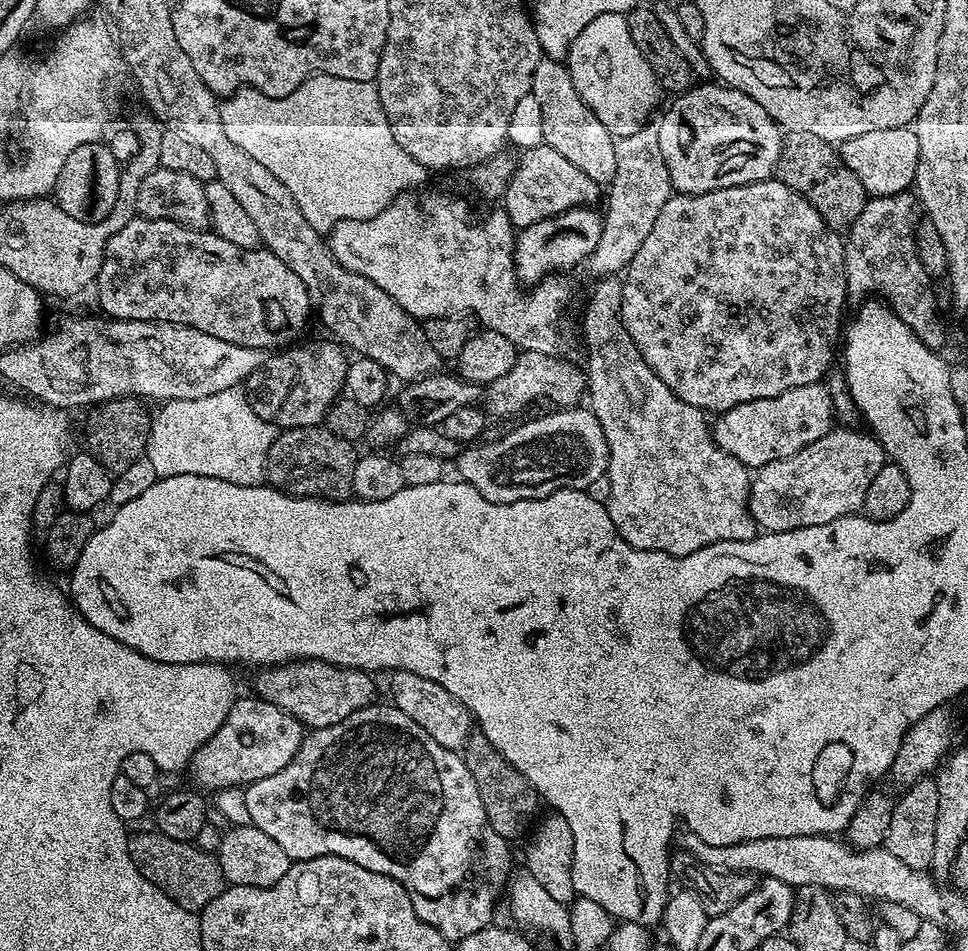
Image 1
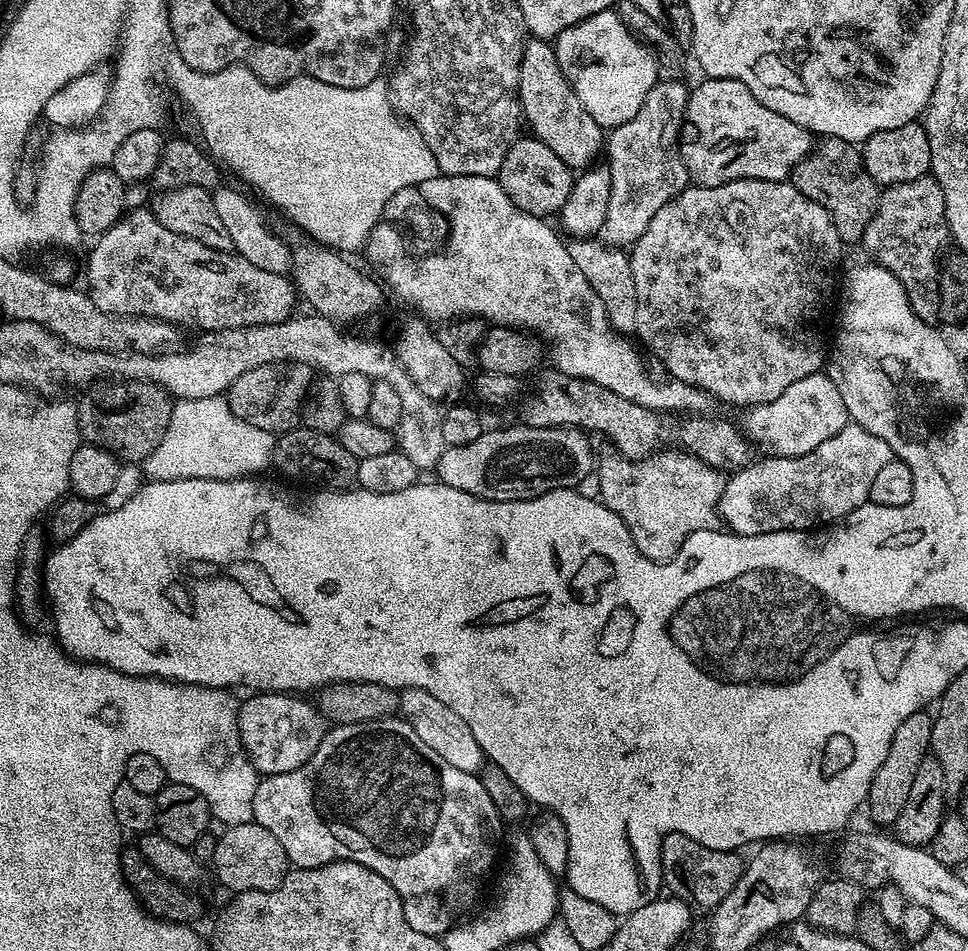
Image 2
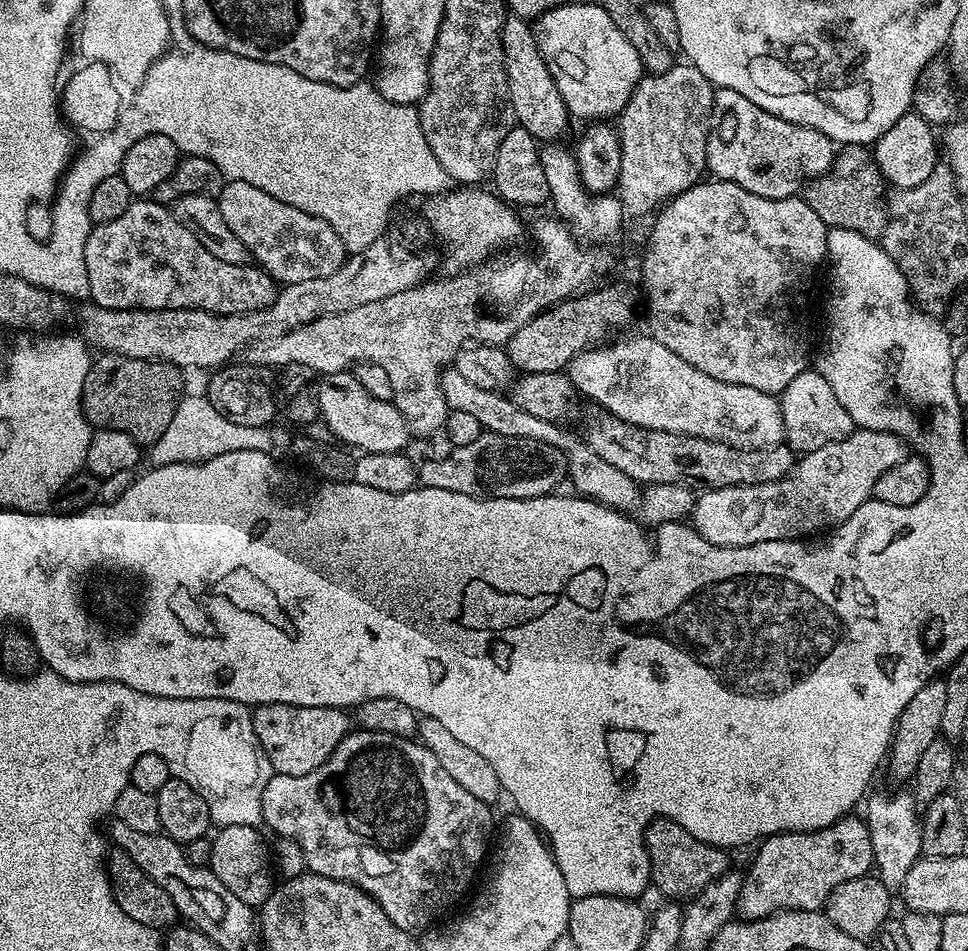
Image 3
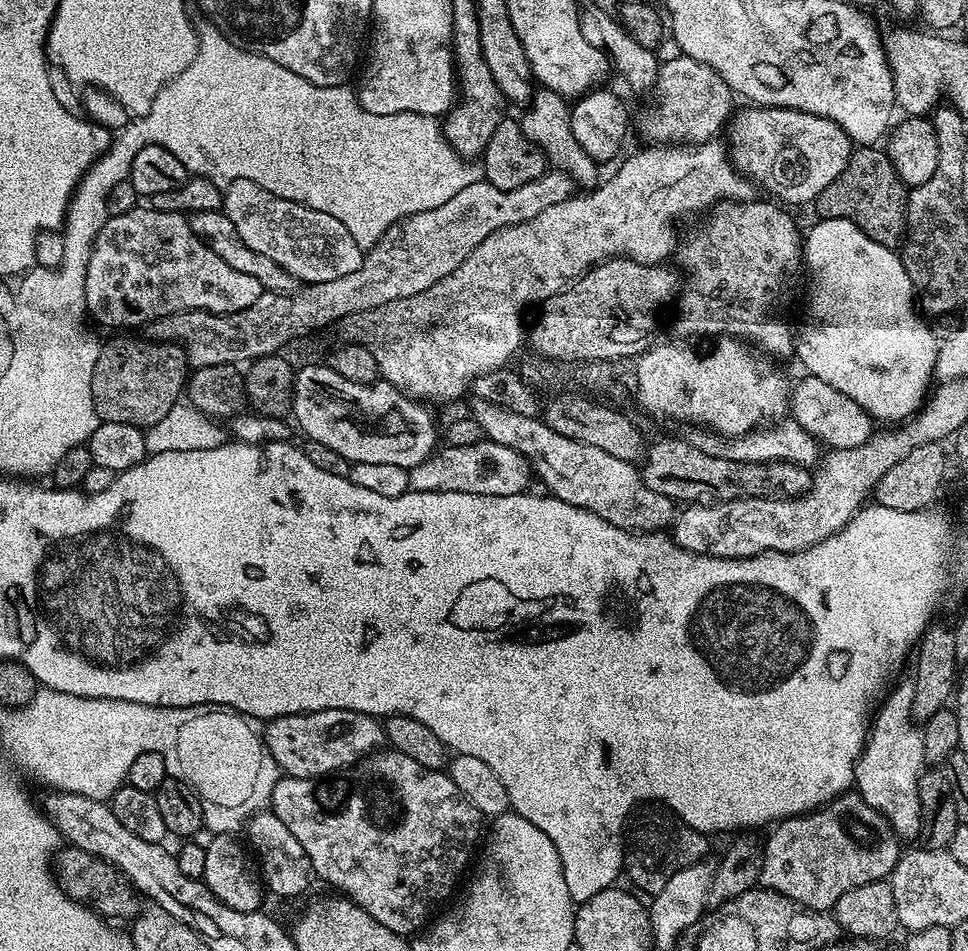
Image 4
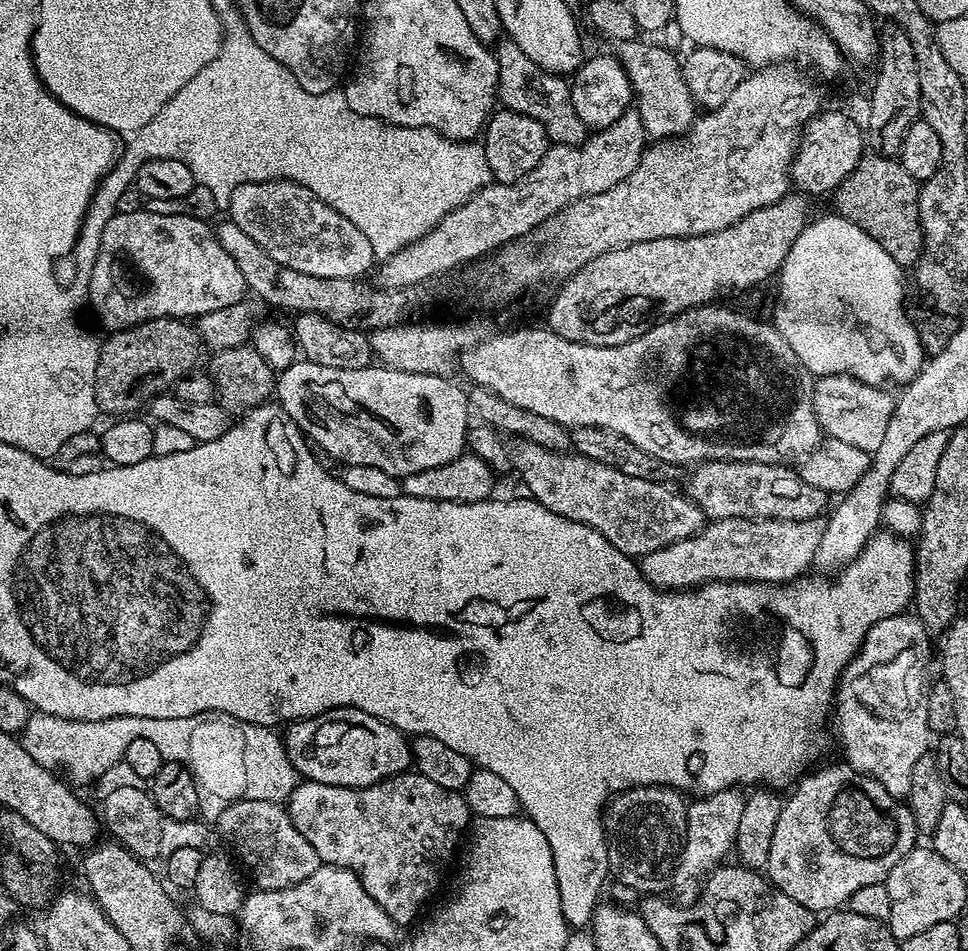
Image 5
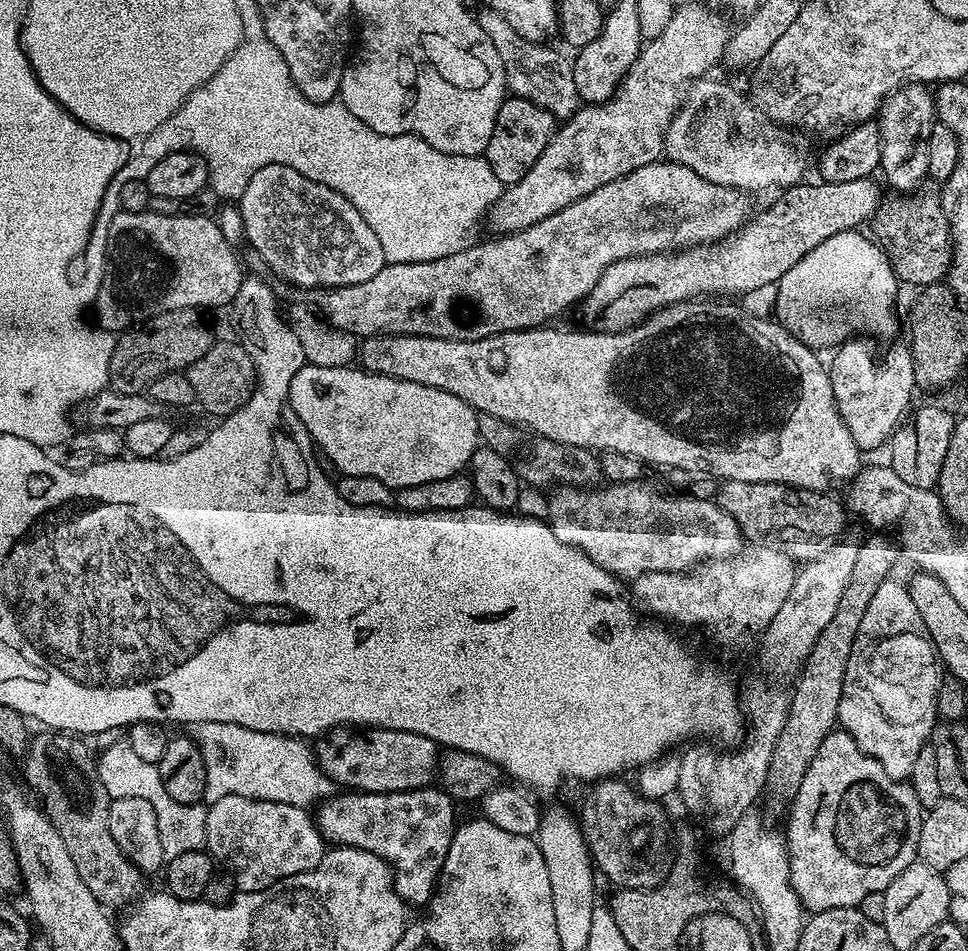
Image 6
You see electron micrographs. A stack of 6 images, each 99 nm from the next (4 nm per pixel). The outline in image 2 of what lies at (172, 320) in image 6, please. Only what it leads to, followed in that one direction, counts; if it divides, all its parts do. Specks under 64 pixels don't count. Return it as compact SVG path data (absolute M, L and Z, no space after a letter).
M101 378L83 389L84 397L76 404L76 425L80 428L81 437L87 443L109 448L124 462L143 462L162 442L166 426L170 426L172 393L149 380L129 380L127 378Z

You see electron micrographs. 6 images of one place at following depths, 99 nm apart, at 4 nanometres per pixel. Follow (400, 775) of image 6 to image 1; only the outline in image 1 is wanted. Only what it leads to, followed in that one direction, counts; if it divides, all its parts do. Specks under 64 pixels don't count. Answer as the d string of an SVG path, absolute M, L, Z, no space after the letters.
M255 694L237 699L226 722L192 756L190 772L196 775L199 787L219 790L240 788L278 774L298 754L306 729L298 718L284 712L277 704L261 700Z

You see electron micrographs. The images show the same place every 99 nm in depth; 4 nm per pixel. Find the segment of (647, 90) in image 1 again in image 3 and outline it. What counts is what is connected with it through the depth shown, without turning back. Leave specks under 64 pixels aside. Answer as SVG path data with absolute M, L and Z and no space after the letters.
M566 2L561 8L551 8L543 12L535 21L534 31L538 50L542 58L548 61L548 69L558 86L558 94L562 94L562 102L566 102L569 113L573 117L581 116L584 122L600 122L605 118L619 117L632 97L632 91L640 83L646 69L640 61L638 50L626 38L614 22L610 22L610 14L598 2L592 4L572 4Z

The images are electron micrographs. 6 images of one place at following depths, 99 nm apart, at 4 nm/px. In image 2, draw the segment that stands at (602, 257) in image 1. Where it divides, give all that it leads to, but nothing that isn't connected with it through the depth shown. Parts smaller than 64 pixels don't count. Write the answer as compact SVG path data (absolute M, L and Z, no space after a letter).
M660 80L650 90L646 102L642 102L642 110L638 110L638 114L634 114L630 122L611 129L607 133L606 166L610 170L610 206L603 231L608 232L606 240L609 245L634 245L654 218L654 214L689 187L688 171L684 165L684 159L680 157L678 147L684 112L688 109L689 91L689 85L684 85L684 82L680 80Z

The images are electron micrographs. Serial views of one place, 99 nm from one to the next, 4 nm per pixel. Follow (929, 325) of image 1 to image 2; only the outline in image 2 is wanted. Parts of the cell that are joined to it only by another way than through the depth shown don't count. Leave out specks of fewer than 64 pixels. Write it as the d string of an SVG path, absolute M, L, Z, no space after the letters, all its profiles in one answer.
M930 174L917 180L885 187L880 193L880 205L876 207L870 226L866 226L862 247L875 263L898 278L910 302L912 312L930 325L939 318L937 295L938 246L950 242L946 222L946 202L938 182Z

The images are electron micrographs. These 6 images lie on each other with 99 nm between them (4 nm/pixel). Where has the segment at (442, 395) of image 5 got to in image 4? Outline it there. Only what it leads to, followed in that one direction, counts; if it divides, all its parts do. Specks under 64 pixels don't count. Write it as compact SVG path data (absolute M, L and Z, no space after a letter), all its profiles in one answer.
M320 364L306 365L301 372L295 373L292 382L291 415L296 416L295 423L298 428L300 423L300 428L308 440L322 442L322 446L338 450L338 454L342 454L342 458L352 464L383 462L386 466L402 466L406 469L418 466L418 462L437 451L436 420L428 413L427 403L412 399L387 382L350 382L350 378L342 378L342 374L338 374L333 368Z

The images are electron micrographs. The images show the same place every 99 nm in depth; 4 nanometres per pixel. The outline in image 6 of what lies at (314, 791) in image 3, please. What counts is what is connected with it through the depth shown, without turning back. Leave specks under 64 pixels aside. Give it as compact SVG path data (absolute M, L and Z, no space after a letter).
M436 786L415 788L405 792L344 790L341 793L341 796L333 794L327 797L319 805L321 808L314 812L314 821L317 828L320 829L320 835L329 845L366 850L370 854L382 858L394 869L392 884L405 905L427 905L438 887L440 874L443 872L446 862L446 854L450 850L450 842L458 827L458 819L456 820L457 801Z

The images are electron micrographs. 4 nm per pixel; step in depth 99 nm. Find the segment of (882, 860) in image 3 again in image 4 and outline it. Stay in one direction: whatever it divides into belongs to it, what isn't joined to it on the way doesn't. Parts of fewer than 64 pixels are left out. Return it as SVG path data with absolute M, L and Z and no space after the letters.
M911 683L900 684L884 701L879 701L870 720L864 749L856 760L855 791L888 819L901 841L915 841L920 835L919 778L925 771L924 733L912 717L914 690Z

